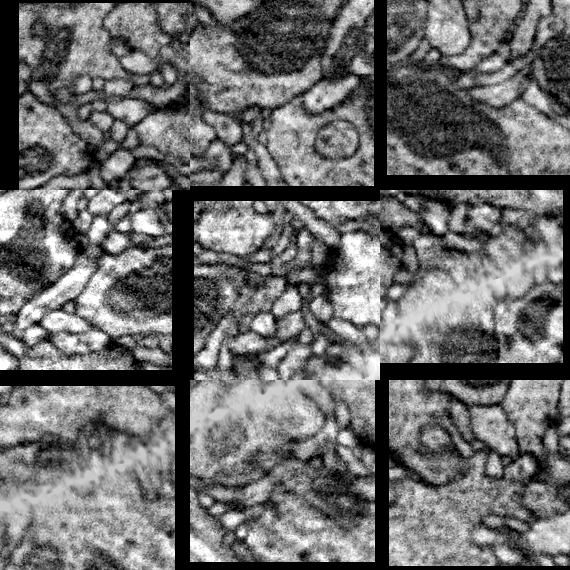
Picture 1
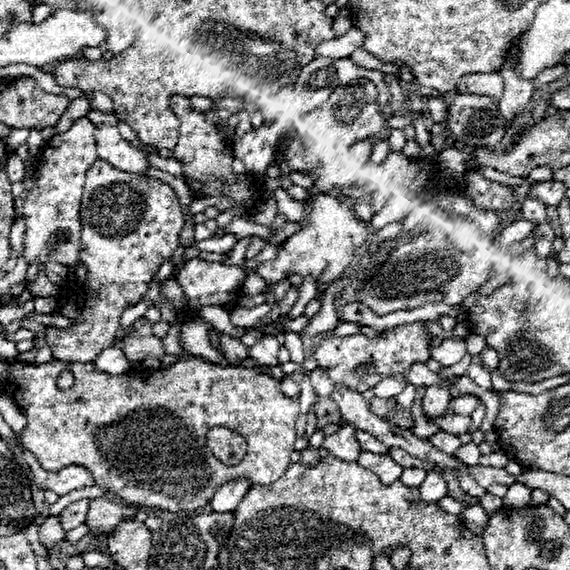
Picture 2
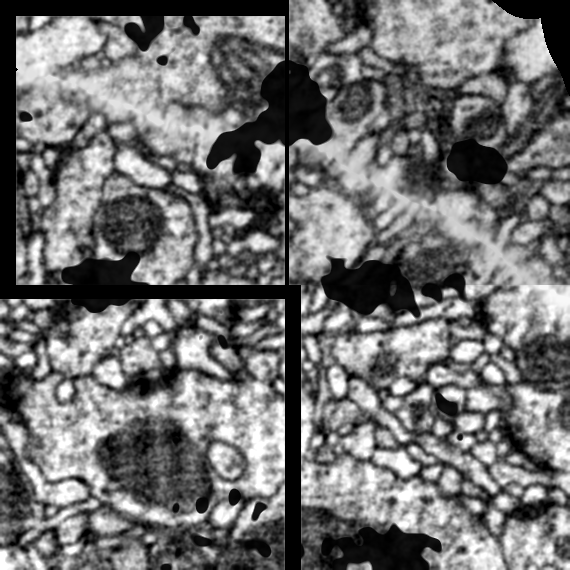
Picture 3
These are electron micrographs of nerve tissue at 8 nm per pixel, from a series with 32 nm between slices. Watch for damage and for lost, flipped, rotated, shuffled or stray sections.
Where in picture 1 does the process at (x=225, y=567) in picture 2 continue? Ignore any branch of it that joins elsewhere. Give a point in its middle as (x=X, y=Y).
(x=262, y=59)

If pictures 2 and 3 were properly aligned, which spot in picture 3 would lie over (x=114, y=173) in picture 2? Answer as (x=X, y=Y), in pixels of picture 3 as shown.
(x=130, y=188)

